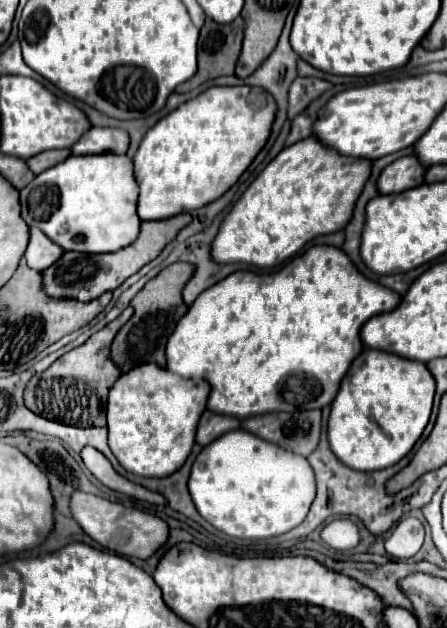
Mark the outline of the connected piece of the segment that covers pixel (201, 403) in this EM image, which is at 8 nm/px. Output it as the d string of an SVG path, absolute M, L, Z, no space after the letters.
M148 362L122 374L108 396L108 444L118 462L138 476L170 476L192 452L196 426L206 410L210 384L204 378L180 378Z

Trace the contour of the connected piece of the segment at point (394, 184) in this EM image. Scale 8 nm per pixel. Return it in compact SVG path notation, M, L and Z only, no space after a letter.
M404 156L386 166L378 178L380 194L394 194L424 184L426 166L416 156Z

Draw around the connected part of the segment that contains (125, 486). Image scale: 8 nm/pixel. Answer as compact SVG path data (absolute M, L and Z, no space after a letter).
M86 446L86 448L82 450L82 460L84 460L86 468L88 468L104 486L108 486L108 488L112 488L112 490L116 490L116 492L122 492L122 494L126 494L126 496L132 496L132 498L150 502L150 504L162 504L162 506L168 504L162 494L152 492L152 490L148 490L148 488L140 486L140 484L134 484L134 482L126 480L124 476L120 476L120 474L112 468L110 460L108 460L102 452L98 452L98 450Z

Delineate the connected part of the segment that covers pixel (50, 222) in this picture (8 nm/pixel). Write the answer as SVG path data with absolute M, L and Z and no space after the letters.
M96 154L96 156L70 156L64 162L38 174L26 188L20 190L22 218L28 226L38 226L48 238L54 238L64 250L76 250L86 254L116 252L130 246L140 234L140 218L136 214L138 206L138 184L134 178L132 160L118 154Z

